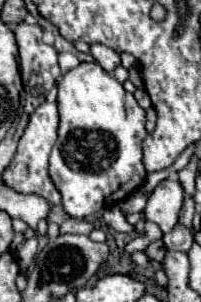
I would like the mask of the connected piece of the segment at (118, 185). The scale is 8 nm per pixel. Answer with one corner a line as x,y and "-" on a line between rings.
83,62
77,68
63,74
59,88
59,138
51,150
49,158
49,176
53,178
57,190
63,198
63,208
73,218
87,218
101,208
119,204
127,200
143,182
145,182
145,166
141,160
141,144
147,136
145,130
145,110
137,104
131,92
123,88
123,84
105,72
97,62

